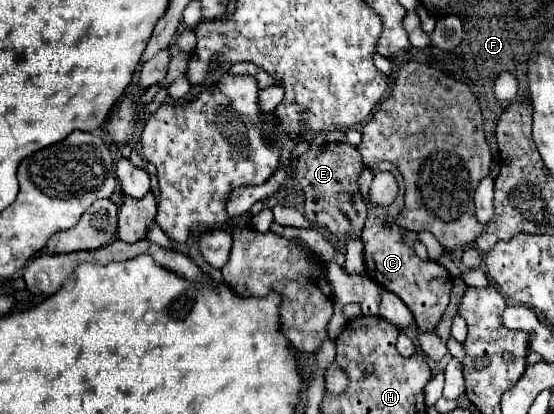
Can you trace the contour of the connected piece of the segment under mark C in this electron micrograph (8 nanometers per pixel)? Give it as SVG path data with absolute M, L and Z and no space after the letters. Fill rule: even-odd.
M386 162L378 164L376 168L364 168L364 172L360 174L358 184L360 184L360 192L362 192L364 200L368 200L368 204L370 204L370 216L368 216L368 220L364 224L364 230L362 230L366 274L374 282L386 286L396 296L400 296L400 300L414 314L416 326L420 330L434 330L436 324L440 322L442 314L444 314L444 306L450 300L452 282L450 282L450 274L448 274L448 270L444 266L440 266L434 260L422 260L422 258L418 258L416 252L402 242L402 228L392 218L404 206L404 200L402 200L404 198L404 188L402 188L402 178L400 178L398 170L392 164L386 164ZM370 170L388 170L388 172L392 172L398 178L400 190L398 190L398 196L394 198L392 204L388 204L388 206L376 206L376 204L370 202L370 184L374 180L374 172L370 172Z

